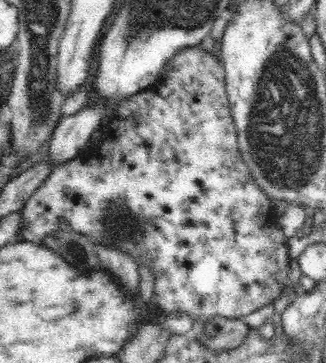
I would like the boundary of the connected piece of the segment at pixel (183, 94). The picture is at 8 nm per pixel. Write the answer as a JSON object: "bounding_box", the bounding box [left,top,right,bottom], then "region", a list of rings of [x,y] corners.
{"bounding_box":[20,46,305,324],"region":[[[196,46],[178,52],[178,55],[170,60],[170,64],[166,66],[158,84],[154,87],[122,100],[117,112],[112,114],[108,124],[104,125],[101,139],[91,148],[81,152],[76,158],[56,166],[48,174],[48,178],[45,178],[44,182],[36,188],[36,192],[31,194],[20,212],[23,217],[23,223],[20,226],[21,240],[42,243],[44,239],[52,236],[59,229],[60,222],[66,222],[70,230],[92,238],[92,242],[112,245],[124,253],[130,253],[134,260],[136,257],[142,257],[144,263],[148,263],[150,271],[154,273],[154,294],[156,301],[158,301],[158,307],[162,308],[162,312],[166,315],[176,311],[185,312],[190,316],[192,322],[197,321],[204,324],[218,315],[240,319],[255,310],[264,308],[267,304],[273,304],[274,300],[284,291],[289,292],[290,298],[305,292],[298,281],[289,279],[291,258],[288,256],[288,243],[286,243],[288,238],[282,232],[279,218],[276,217],[268,193],[264,192],[264,189],[258,185],[258,181],[254,179],[244,157],[242,157],[237,125],[234,123],[229,96],[225,88],[223,64],[213,51],[206,52]]]}

